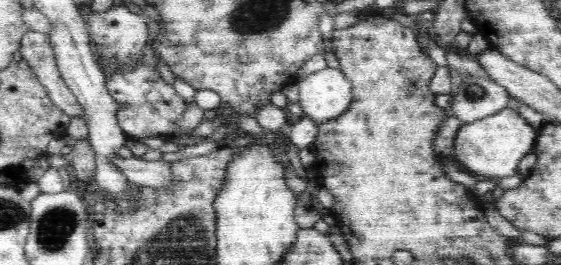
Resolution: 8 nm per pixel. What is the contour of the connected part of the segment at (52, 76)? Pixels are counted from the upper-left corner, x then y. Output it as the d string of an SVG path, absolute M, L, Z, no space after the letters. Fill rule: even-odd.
M30 30L21 41L18 58L29 62L33 72L42 81L43 87L46 87L47 94L53 100L55 106L71 118L84 118L83 108L65 84L61 72L59 72L51 37Z

